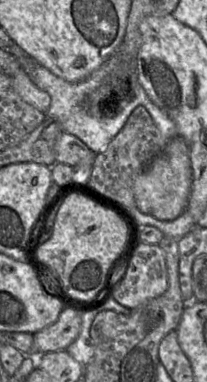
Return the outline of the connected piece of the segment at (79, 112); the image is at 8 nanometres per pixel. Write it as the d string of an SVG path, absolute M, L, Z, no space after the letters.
M117 51L98 69L93 71L86 79L77 83L70 83L38 64L29 55L17 58L20 67L28 74L32 82L41 90L46 91L51 97L51 104L45 112L46 117L56 120L61 125L63 132L76 136L96 154L106 150L111 140L123 128L130 114L138 106L143 106L148 111L155 126L165 138L171 139L178 136L175 122L151 101L139 82L134 90L133 99L122 107L115 115L110 115L113 112L113 108L111 106L107 108L108 113L102 112L102 116L99 117L93 116L88 112L87 95L102 84L106 75L110 75L110 72L114 71L114 63L116 59Z

